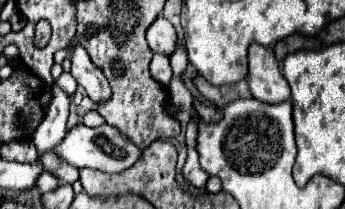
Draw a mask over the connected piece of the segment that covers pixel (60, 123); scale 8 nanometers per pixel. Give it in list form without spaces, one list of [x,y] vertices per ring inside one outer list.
[[[55,84],[51,88],[53,88],[53,104],[49,106],[49,112],[43,124],[39,124],[39,128],[36,128],[32,135],[32,141],[37,147],[39,156],[45,152],[51,152],[63,140],[65,124],[69,116],[69,102],[71,102],[69,96]]]

